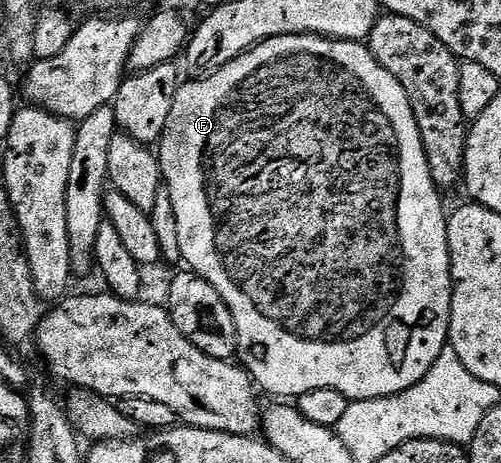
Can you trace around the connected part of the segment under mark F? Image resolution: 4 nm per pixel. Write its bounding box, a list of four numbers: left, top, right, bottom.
[157,34,451,402]

